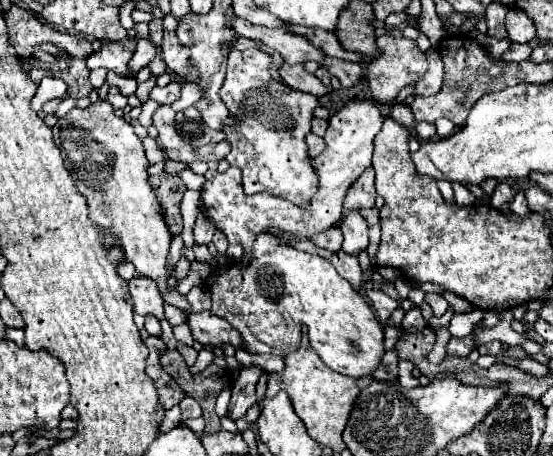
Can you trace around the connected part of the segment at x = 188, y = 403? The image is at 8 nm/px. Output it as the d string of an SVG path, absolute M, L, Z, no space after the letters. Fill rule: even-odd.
M185 397L185 399L179 403L179 407L181 407L181 417L183 417L183 423L185 423L187 419L201 417L201 407L199 407L199 403L197 403L193 397Z

